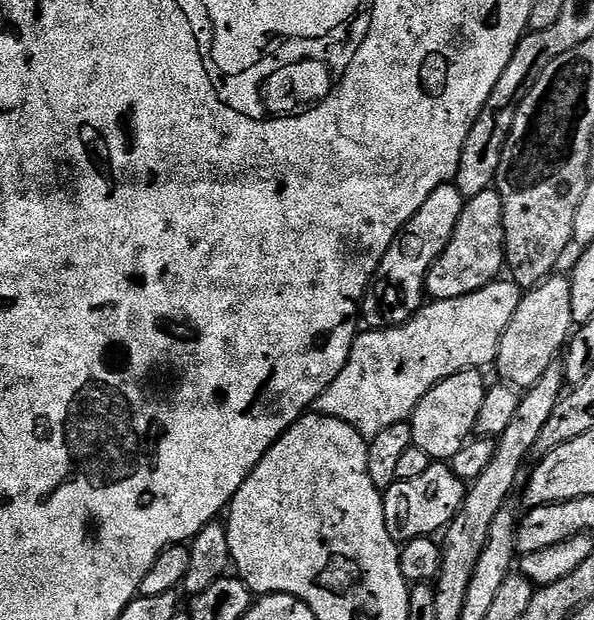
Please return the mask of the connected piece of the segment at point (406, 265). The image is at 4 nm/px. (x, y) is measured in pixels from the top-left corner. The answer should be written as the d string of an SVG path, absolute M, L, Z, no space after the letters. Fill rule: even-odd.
M445 182L427 200L423 200L423 208L407 220L407 224L395 236L395 240L387 248L387 256L375 268L373 278L365 289L365 298L361 302L359 318L370 330L386 330L409 322L426 301L425 281L427 272L435 260L447 248L451 236L455 232L455 224L459 224L459 216L463 216L466 204L465 197L453 182Z

